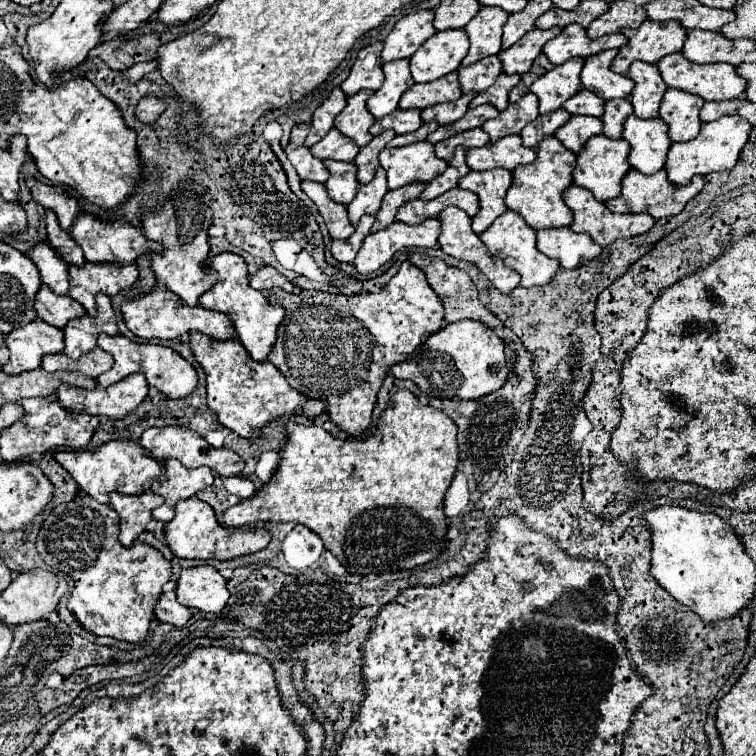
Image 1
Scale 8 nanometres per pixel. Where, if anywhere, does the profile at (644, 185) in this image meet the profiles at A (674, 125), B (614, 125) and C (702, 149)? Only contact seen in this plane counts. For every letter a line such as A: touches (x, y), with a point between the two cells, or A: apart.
A: apart
B: apart
C: touches (679, 184)

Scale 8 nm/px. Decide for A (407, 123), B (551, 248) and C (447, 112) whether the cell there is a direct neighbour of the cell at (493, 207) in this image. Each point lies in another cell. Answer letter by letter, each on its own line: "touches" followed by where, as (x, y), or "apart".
A: apart
B: apart
C: apart

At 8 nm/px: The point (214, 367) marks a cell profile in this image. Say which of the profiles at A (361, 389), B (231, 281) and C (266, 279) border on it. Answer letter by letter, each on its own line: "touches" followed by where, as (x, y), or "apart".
A: touches (286, 378)
B: touches (248, 352)
C: apart

